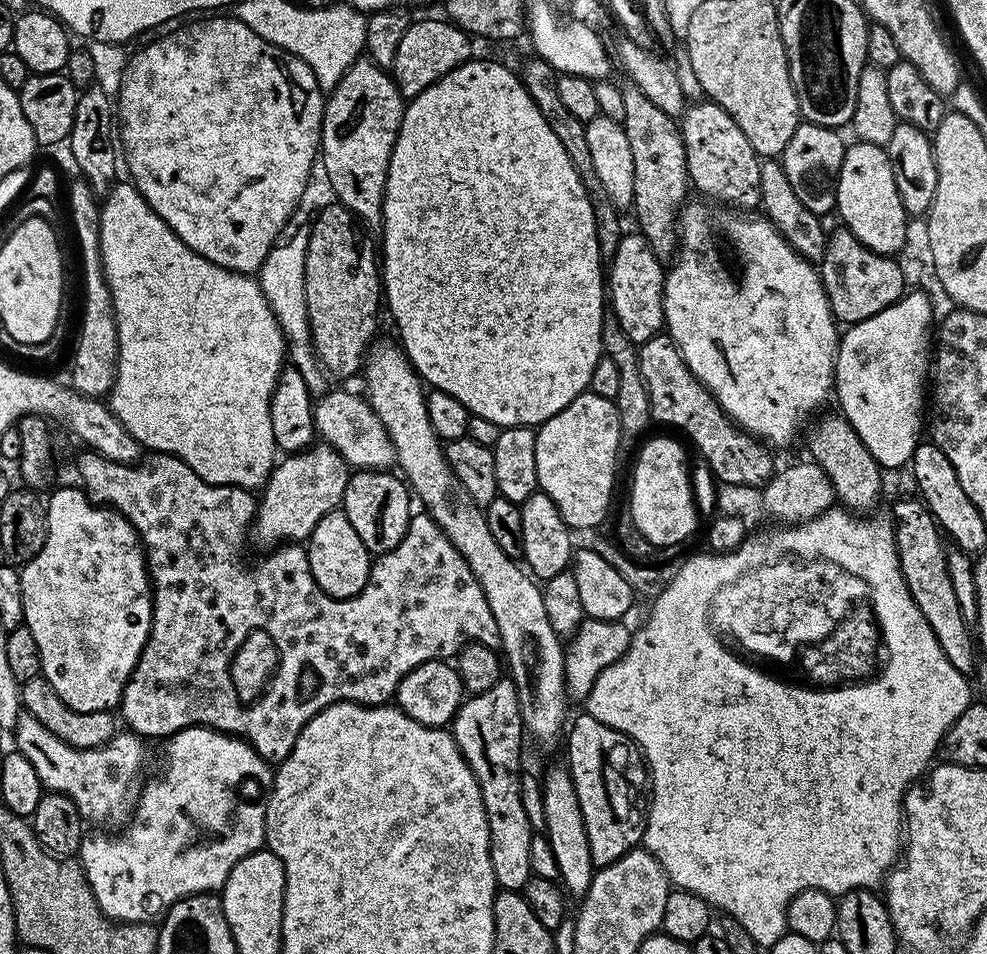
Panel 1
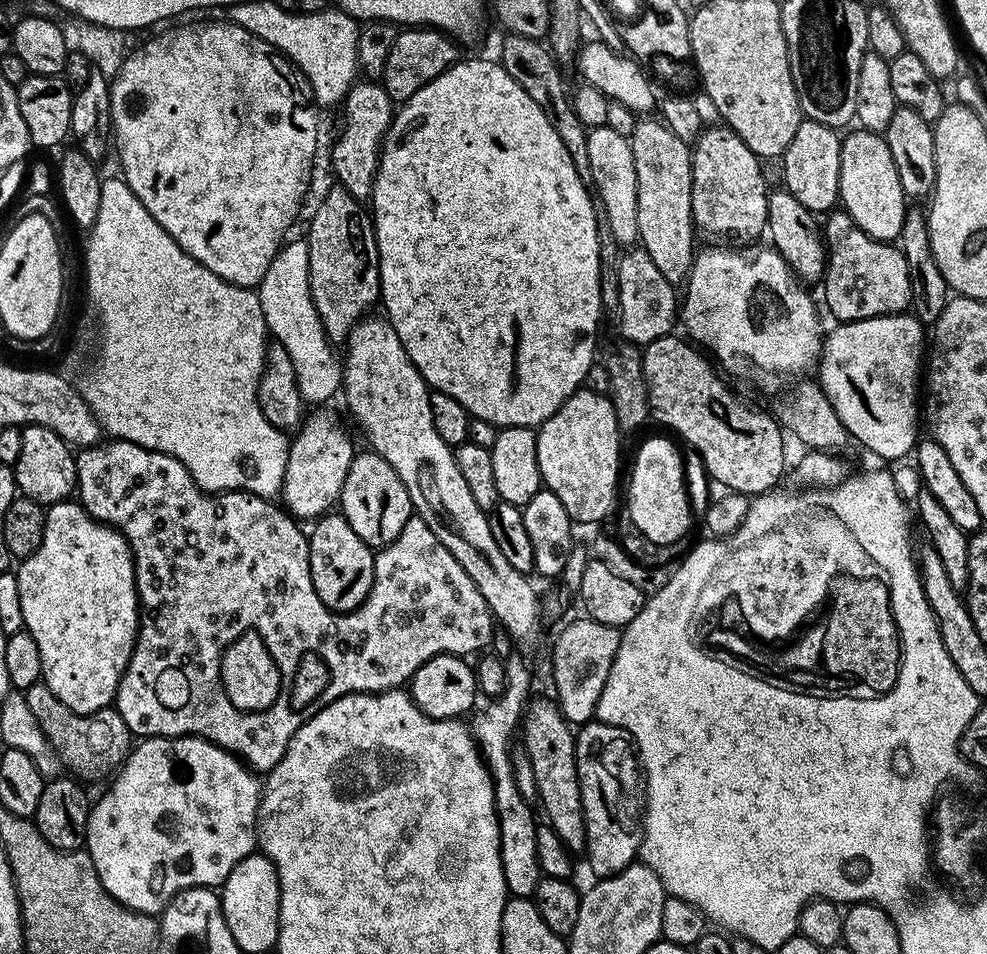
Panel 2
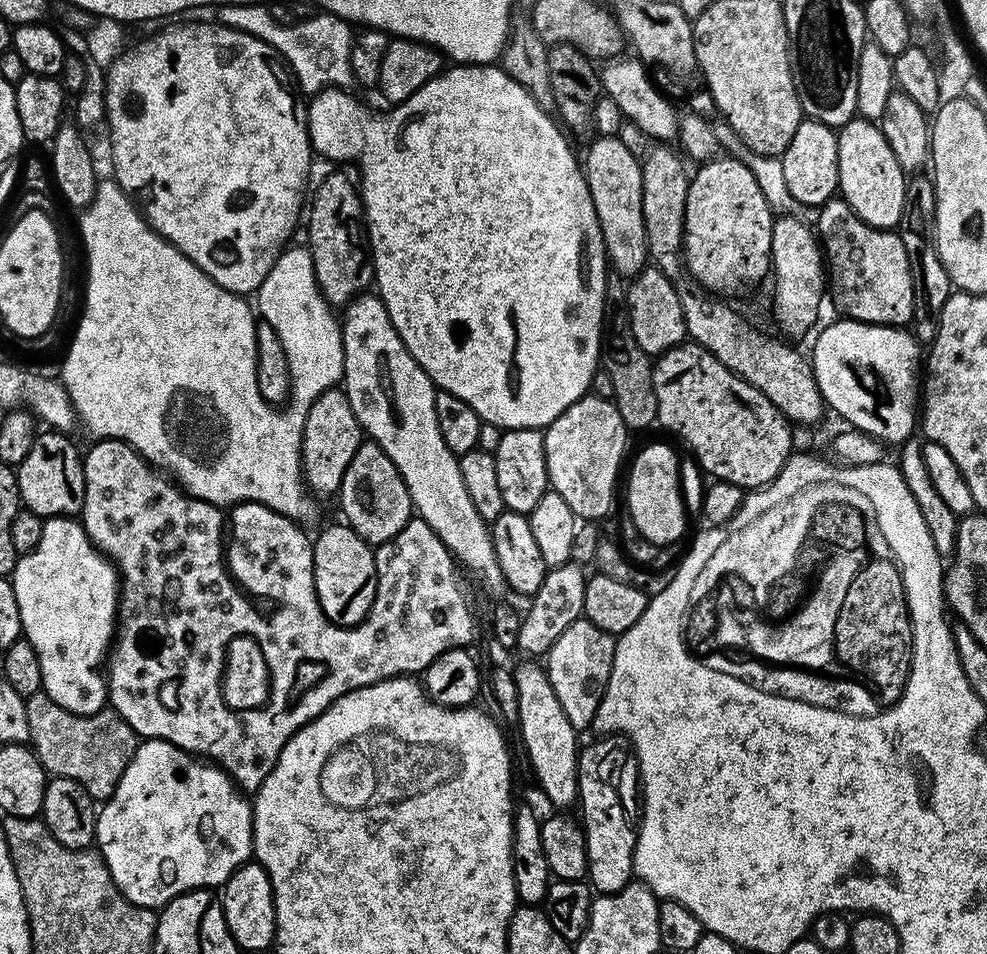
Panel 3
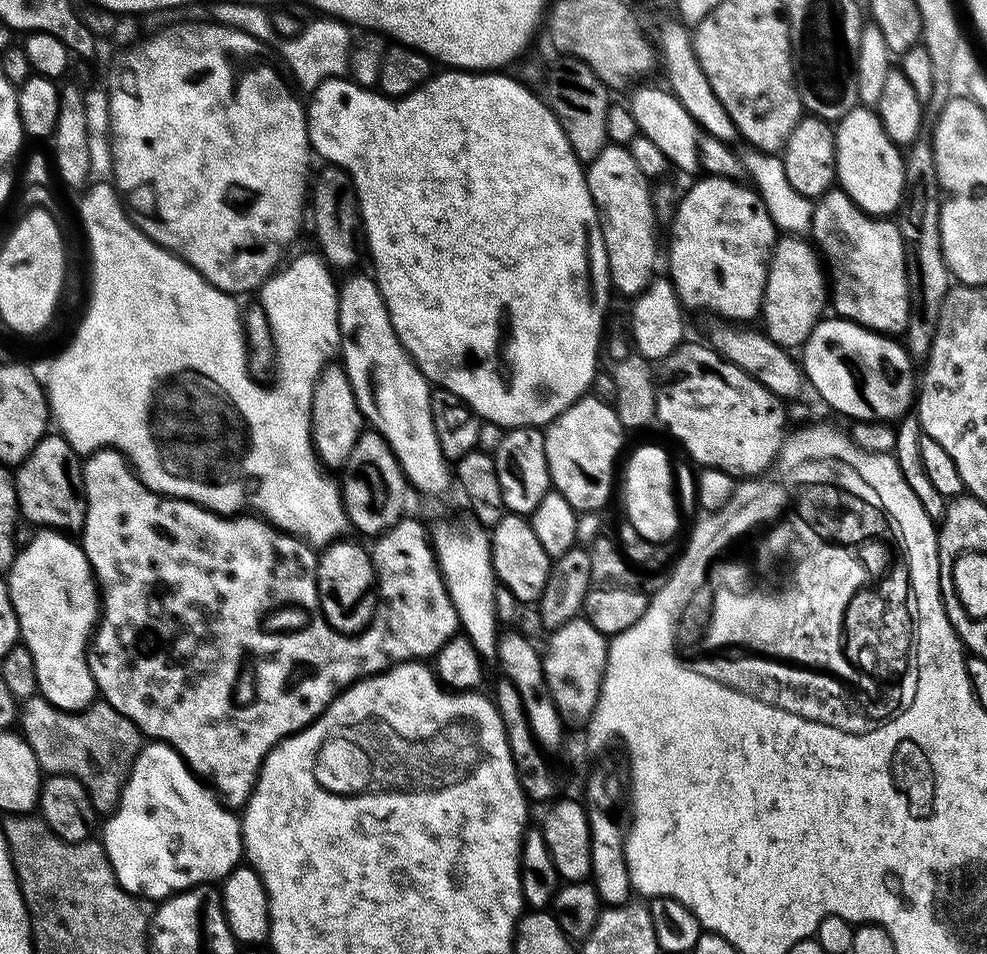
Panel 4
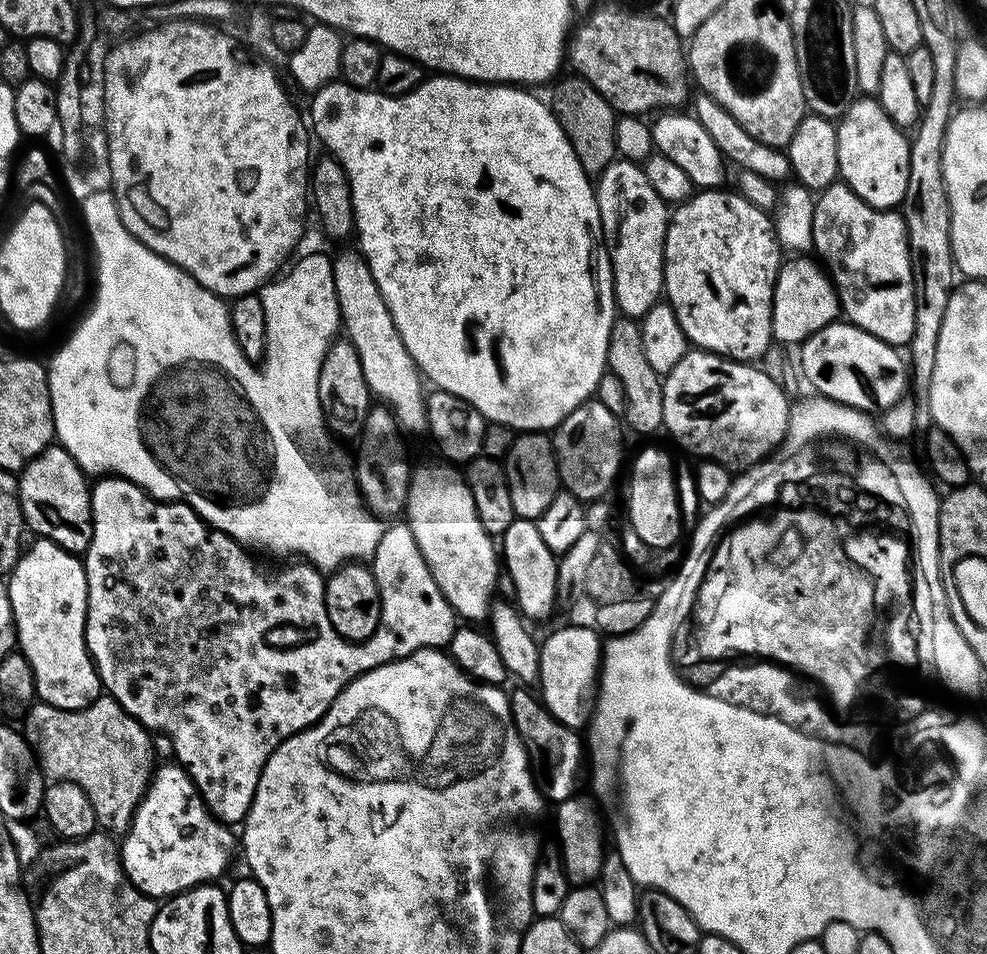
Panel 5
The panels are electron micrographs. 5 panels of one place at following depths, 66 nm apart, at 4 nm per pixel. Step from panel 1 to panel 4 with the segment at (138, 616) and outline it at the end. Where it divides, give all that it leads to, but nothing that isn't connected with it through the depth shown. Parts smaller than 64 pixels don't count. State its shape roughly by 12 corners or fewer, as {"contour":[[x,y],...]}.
{"contour":[[40,530],[6,573],[36,686],[91,709],[102,611],[71,535]]}

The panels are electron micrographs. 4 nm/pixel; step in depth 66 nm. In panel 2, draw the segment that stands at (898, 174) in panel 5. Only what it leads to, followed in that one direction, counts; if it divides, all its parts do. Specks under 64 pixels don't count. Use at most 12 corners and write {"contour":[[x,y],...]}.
{"contour":[[879,132],[840,142],[839,203],[870,238],[899,241],[906,197]]}

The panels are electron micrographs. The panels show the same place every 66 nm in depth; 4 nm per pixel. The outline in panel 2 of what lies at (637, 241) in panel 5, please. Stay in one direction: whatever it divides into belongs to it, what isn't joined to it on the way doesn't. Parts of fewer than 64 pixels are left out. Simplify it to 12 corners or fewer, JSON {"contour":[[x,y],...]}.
{"contour":[[587,133],[594,196],[607,235],[639,241],[638,179],[630,139]]}

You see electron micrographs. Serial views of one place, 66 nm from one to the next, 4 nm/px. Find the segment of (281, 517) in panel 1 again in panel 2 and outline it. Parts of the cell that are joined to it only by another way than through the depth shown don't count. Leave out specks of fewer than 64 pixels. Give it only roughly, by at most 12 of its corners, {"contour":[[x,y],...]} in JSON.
{"contour":[[332,412],[288,446],[282,504],[312,522],[339,501],[354,447]]}

